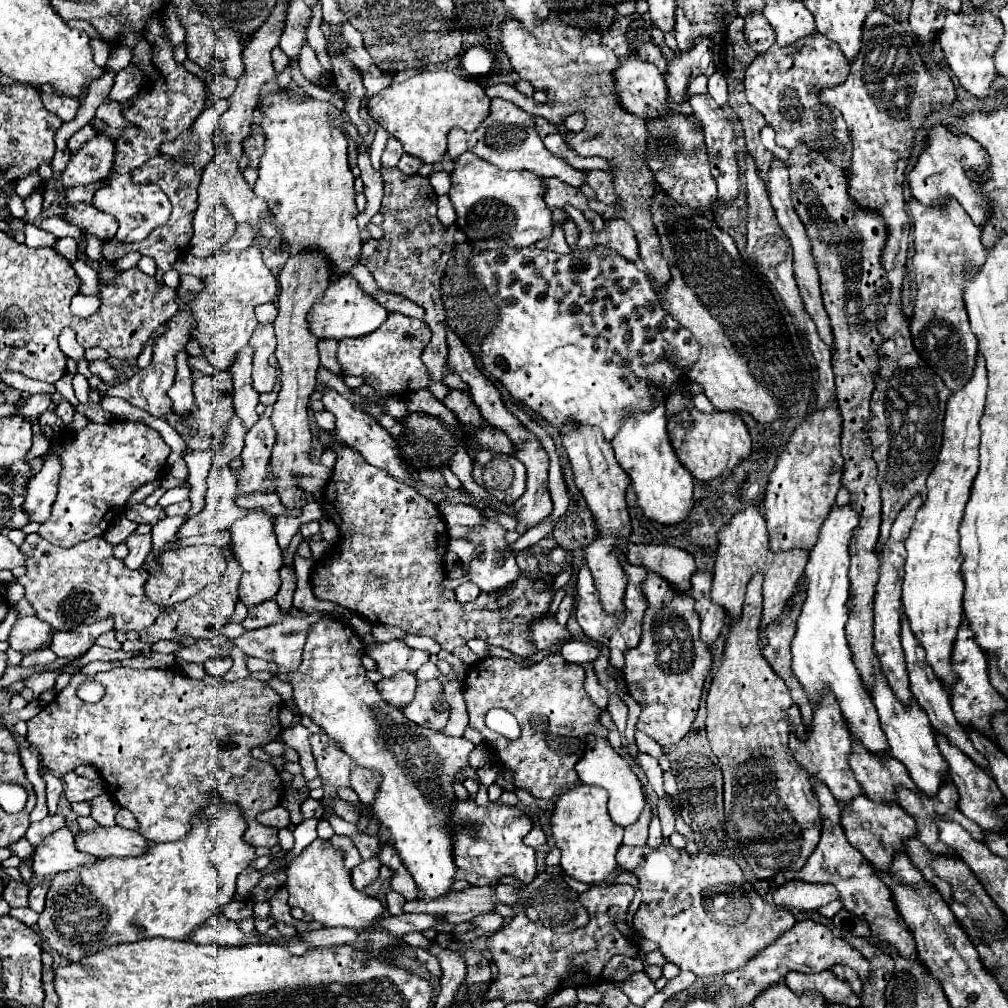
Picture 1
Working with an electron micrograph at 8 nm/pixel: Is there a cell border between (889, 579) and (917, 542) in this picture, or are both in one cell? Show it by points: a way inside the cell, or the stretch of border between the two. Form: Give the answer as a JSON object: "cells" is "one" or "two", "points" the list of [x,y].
{"cells":"two","points":[[904,619],[901,588],[907,557],[905,542],[914,524],[916,513],[923,505],[923,502]]}

